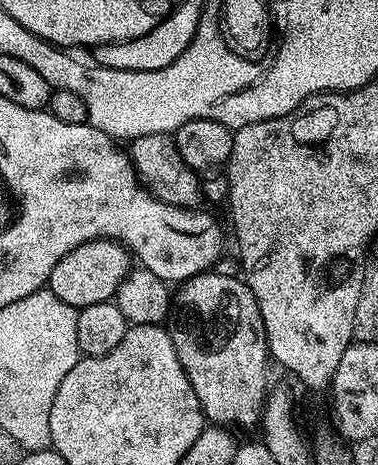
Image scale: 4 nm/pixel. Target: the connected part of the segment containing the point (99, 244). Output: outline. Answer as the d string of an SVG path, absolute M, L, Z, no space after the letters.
M95 238L92 242L73 248L73 252L57 260L57 268L53 268L49 288L58 298L65 300L65 304L76 308L110 302L132 269L132 255L122 242L110 238Z

